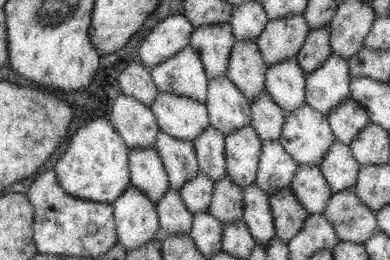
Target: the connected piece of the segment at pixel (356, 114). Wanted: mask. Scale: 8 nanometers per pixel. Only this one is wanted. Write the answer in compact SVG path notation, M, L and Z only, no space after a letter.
M351 96L336 105L336 108L332 108L326 116L335 139L346 145L350 145L360 130L370 124L368 112Z

